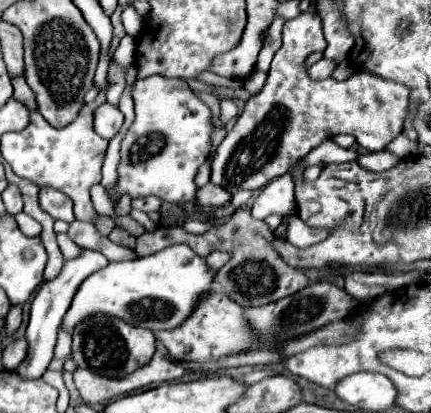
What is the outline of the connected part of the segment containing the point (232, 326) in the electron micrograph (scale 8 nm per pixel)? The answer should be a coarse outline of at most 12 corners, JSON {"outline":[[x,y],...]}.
{"outline":[[208,291],[156,339],[172,359],[216,361],[256,345],[240,305]]}

